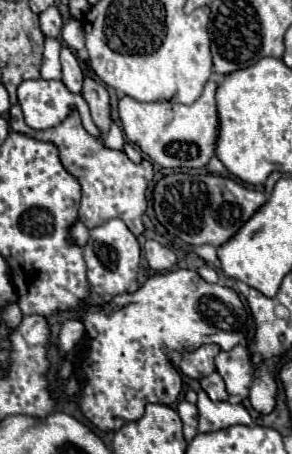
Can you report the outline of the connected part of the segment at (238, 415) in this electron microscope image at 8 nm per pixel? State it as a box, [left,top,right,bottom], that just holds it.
[198,391,254,433]

